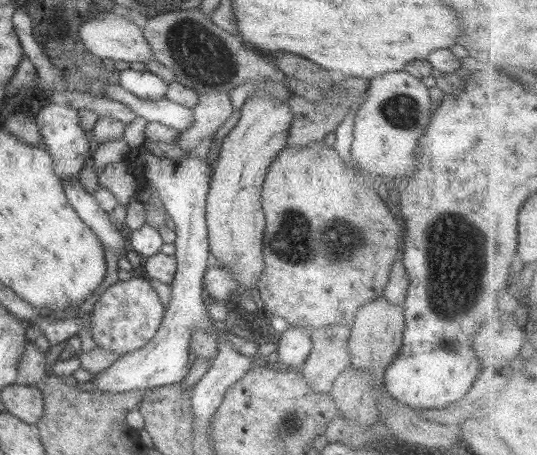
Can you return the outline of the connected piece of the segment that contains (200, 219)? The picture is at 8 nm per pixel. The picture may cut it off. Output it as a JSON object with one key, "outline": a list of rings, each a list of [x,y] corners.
{"outline":[[[141,146],[129,151],[126,160],[130,160],[138,166],[143,177],[157,189],[164,209],[173,219],[175,224],[176,239],[175,254],[176,273],[171,285],[171,299],[167,306],[163,320],[159,325],[159,330],[155,336],[139,350],[121,355],[108,369],[95,373],[91,382],[95,384],[97,391],[101,392],[129,392],[130,390],[154,389],[160,385],[170,385],[171,383],[182,383],[190,373],[190,365],[187,363],[189,356],[191,333],[195,328],[202,328],[211,331],[217,338],[232,342],[236,348],[245,356],[260,356],[259,345],[251,339],[234,335],[233,331],[225,329],[215,323],[209,317],[206,306],[208,298],[204,292],[205,271],[214,263],[209,259],[210,246],[208,243],[208,229],[206,226],[206,197],[211,184],[213,169],[204,160],[193,156],[193,152],[185,152],[183,158],[178,163],[173,164],[167,158],[159,156],[151,147]]]}

